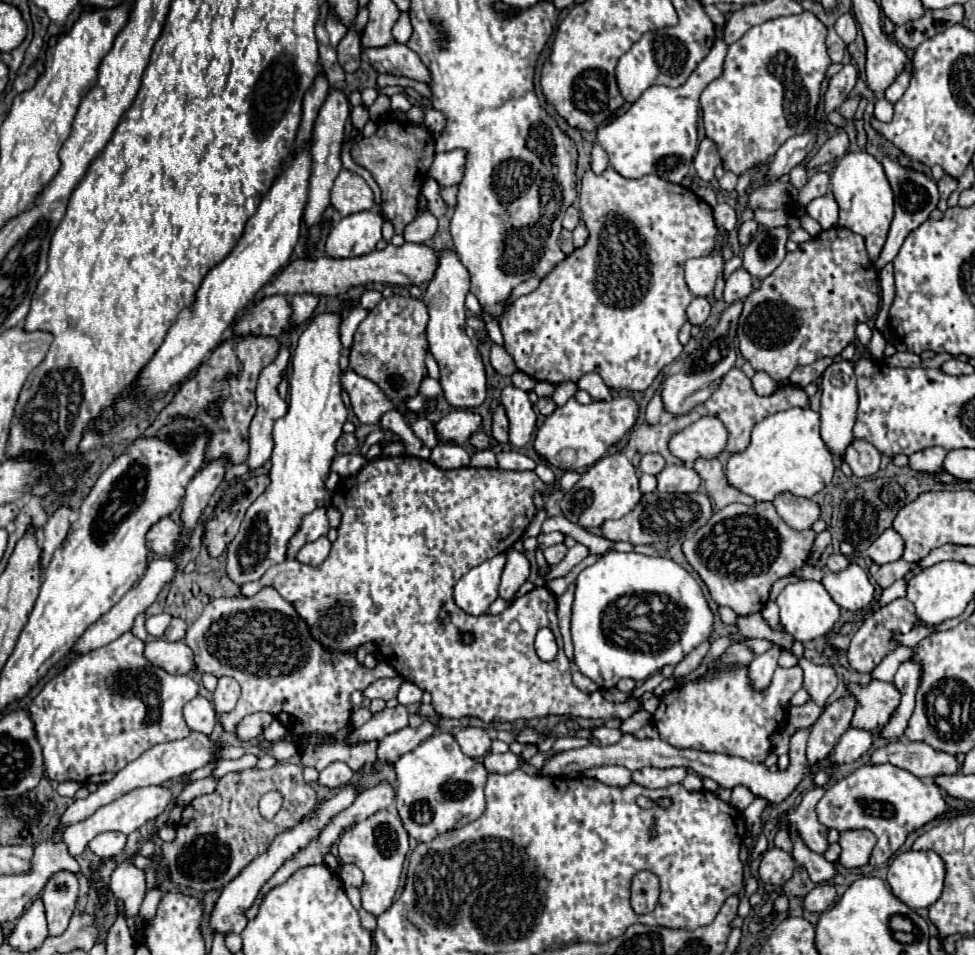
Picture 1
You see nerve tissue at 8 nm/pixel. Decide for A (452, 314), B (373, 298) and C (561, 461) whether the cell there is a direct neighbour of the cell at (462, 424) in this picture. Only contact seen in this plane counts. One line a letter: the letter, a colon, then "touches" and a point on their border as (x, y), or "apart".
A: touches (463, 408)
B: apart
C: apart

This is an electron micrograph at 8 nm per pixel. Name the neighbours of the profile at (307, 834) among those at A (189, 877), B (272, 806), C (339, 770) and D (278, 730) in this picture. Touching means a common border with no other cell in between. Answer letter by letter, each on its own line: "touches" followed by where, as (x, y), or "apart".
A: touches (263, 852)
B: apart
C: touches (342, 786)
D: apart

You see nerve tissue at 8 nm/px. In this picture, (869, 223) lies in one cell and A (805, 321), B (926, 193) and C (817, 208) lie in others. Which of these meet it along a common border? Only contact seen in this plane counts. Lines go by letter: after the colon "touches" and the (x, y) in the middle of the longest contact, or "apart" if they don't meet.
A: touches (863, 241)
B: touches (893, 207)
C: touches (837, 206)

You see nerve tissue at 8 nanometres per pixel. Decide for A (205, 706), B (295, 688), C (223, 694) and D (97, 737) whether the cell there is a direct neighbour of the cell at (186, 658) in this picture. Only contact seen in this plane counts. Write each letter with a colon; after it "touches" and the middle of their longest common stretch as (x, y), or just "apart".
A: apart
B: touches (191, 652)
C: apart
D: touches (159, 666)

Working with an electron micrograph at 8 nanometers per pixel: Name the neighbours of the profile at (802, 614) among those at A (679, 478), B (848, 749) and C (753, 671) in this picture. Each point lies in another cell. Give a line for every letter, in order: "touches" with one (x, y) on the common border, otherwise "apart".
A: apart
B: apart
C: apart

